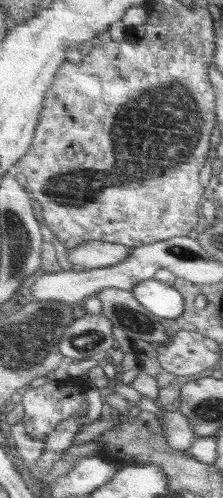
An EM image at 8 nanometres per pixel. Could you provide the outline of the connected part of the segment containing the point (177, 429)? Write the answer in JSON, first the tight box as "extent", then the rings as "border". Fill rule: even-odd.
{"extent":[159,411,196,452],"border":[[[163,411],[163,419],[159,420],[159,424],[163,428],[163,432],[165,432],[167,446],[181,452],[191,448],[196,436],[191,430],[191,424],[187,422],[187,418],[183,414],[178,411]]]}

